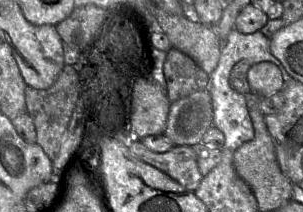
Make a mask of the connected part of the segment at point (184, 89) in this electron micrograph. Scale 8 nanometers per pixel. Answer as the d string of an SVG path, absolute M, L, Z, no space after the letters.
M174 47L166 52L162 69L170 103L208 87L209 75L191 57Z

